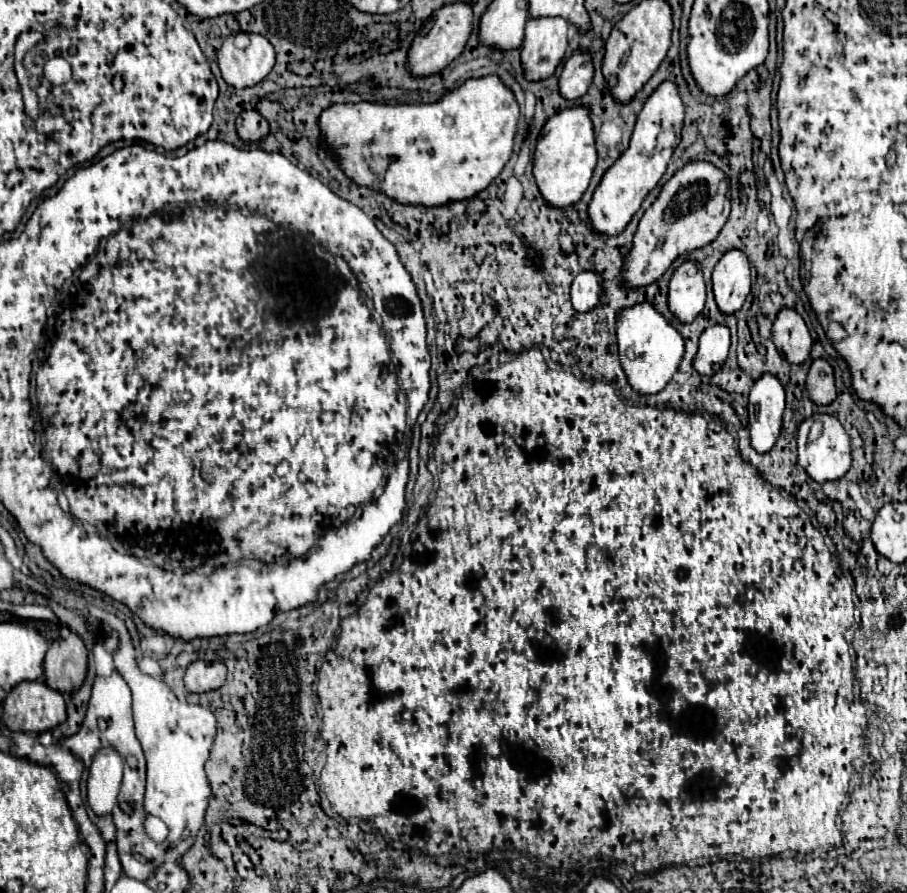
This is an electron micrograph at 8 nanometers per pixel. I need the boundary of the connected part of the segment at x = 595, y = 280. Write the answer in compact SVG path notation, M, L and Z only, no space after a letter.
M588 269L576 275L572 283L572 291L570 291L574 309L584 313L584 311L592 311L594 307L598 307L602 293L604 293L602 285L604 285L602 273L598 273L596 269Z

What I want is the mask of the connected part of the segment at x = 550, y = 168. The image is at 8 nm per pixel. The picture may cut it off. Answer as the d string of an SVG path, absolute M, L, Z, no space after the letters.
M586 105L570 107L550 117L538 137L534 153L534 179L546 203L552 207L566 207L576 203L590 185L596 161L594 125Z

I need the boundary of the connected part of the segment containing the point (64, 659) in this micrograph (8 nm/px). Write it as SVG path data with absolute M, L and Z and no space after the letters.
M70 633L66 639L58 639L50 645L44 657L46 683L60 693L76 693L88 669L88 649L78 633Z

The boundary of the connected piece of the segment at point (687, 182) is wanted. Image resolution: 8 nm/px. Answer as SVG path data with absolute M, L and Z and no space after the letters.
M692 161L676 171L676 175L662 187L658 199L640 219L638 231L634 235L634 247L626 257L622 269L626 287L644 287L648 283L654 283L664 275L664 271L678 255L706 247L718 237L730 215L730 201L724 201L720 211L706 211L706 205L718 193L722 179L726 179L724 171L716 169L708 161Z

